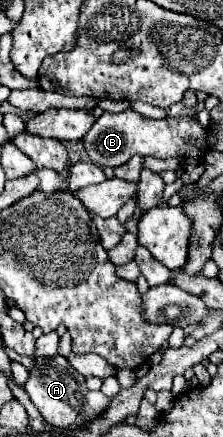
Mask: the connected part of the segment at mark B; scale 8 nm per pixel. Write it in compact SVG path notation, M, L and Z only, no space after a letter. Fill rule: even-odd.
M133 110L111 114L103 112L103 116L91 126L91 130L83 136L83 146L93 164L99 168L109 166L117 168L127 164L133 156L153 156L153 158L171 158L171 156L197 156L203 158L207 152L207 128L197 126L195 118L165 118L165 120L151 120ZM187 136L199 140L199 148L191 148L187 144Z

